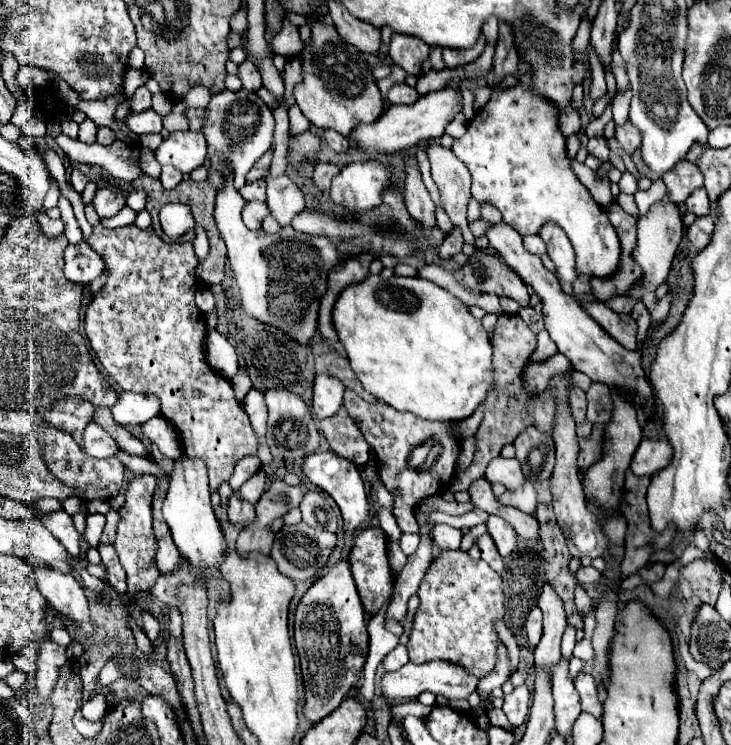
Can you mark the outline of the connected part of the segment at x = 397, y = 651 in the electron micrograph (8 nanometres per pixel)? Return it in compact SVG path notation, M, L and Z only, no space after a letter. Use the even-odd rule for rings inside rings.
M396 646L382 662L386 670L400 670L404 664L409 662L408 651L406 646Z

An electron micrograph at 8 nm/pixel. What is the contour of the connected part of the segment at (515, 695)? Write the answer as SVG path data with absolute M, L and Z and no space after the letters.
M524 684L514 688L512 694L504 696L502 710L506 712L512 728L522 726L526 722L526 718L528 718L528 710L530 710L530 690Z

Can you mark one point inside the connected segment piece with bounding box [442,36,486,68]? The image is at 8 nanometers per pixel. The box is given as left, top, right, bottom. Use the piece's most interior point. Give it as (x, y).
(453, 57)

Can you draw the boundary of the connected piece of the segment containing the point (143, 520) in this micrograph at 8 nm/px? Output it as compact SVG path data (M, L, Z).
M142 474L136 476L128 482L126 486L126 502L124 506L118 510L118 536L114 542L116 554L120 558L120 564L126 570L126 578L128 578L128 594L136 596L140 592L150 592L152 584L156 584L160 572L156 568L156 538L154 538L154 530L152 530L152 496L154 496L154 488L156 488L156 478L152 474Z

